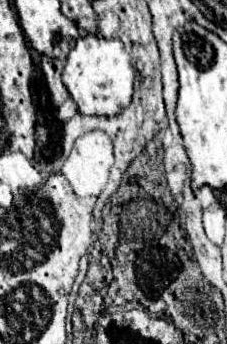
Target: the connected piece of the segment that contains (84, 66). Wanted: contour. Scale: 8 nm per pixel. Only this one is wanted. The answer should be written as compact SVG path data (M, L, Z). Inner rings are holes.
M84 35L68 53L64 67L64 85L84 115L118 115L132 99L134 67L128 47L120 39L104 39L100 35Z

